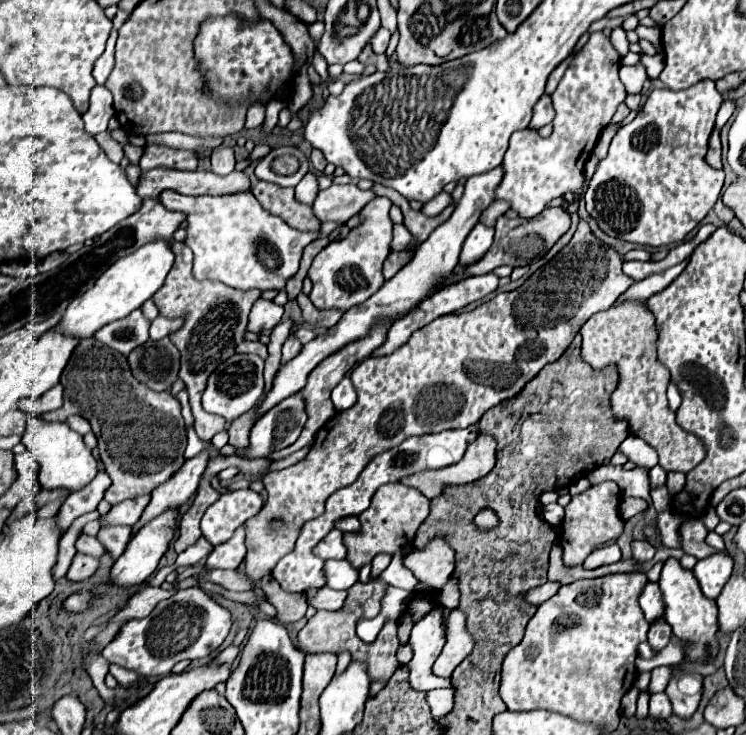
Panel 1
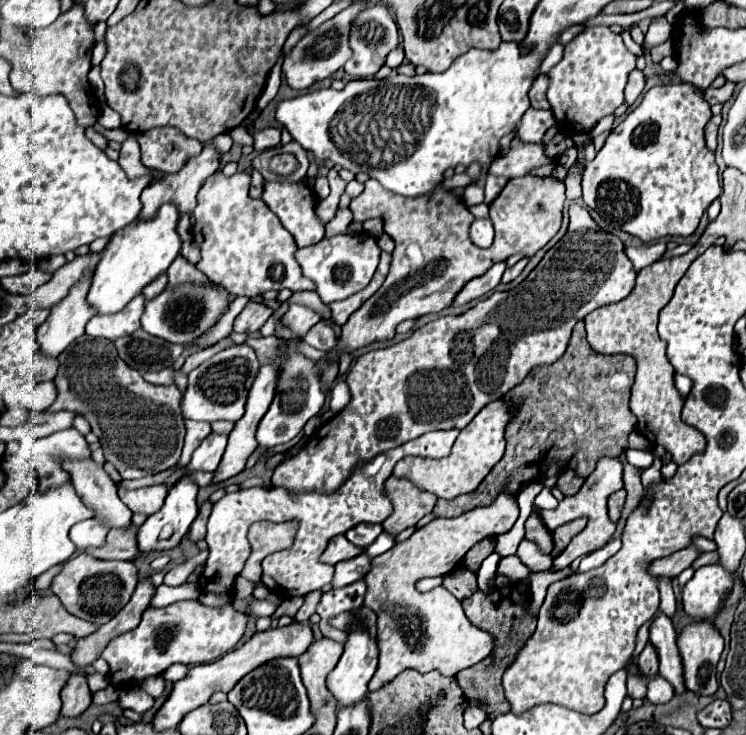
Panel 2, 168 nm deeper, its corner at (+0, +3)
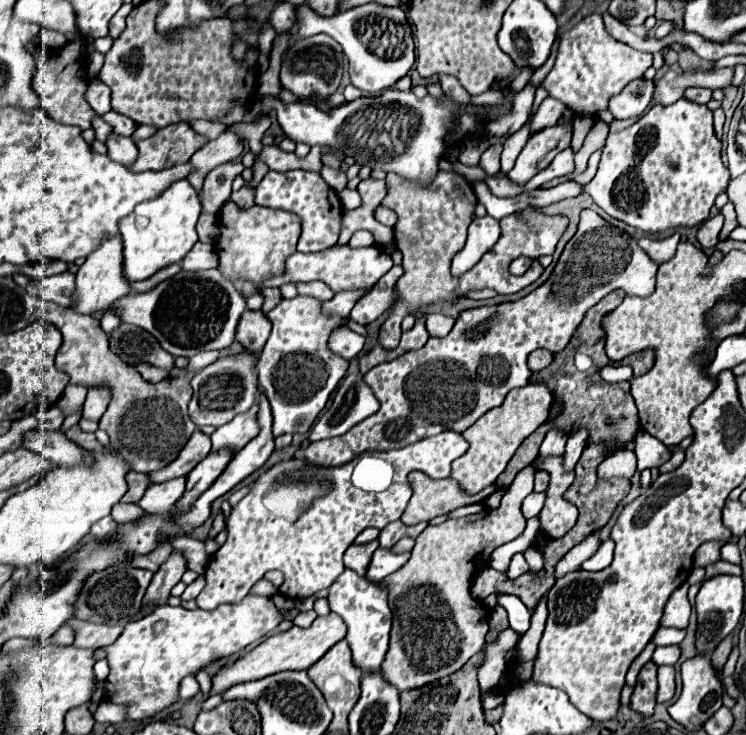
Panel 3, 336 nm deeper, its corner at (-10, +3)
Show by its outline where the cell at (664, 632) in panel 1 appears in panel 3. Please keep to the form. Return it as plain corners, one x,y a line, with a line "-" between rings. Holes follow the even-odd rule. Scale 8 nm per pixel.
648,662
640,674
638,674
638,682
636,688
630,696
630,708
638,714
642,714
644,718
650,718
654,714
654,706
656,706
656,670
658,666
654,666
652,662

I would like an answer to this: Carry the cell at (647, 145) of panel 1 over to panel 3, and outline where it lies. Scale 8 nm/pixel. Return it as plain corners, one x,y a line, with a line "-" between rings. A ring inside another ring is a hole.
680,98
668,108
650,108
636,124
608,134
602,148
598,172
590,184
584,185
583,192
590,194
608,216
644,232
664,232
678,226
698,226
708,218
716,196
726,190
730,180
728,170
720,160
720,146
722,144
714,136
712,128
712,112
706,106
698,106

